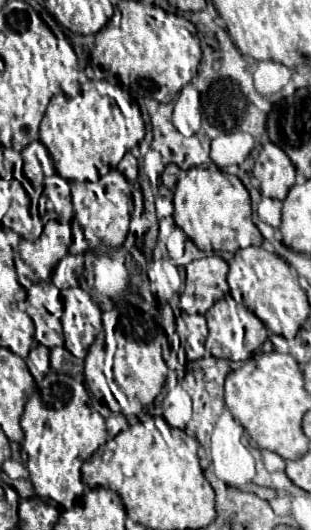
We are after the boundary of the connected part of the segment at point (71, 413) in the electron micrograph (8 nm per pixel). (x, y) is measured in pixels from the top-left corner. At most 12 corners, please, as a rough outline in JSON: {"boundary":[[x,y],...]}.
{"boundary":[[49,373],[27,401],[21,458],[71,509],[107,441],[85,385]]}

